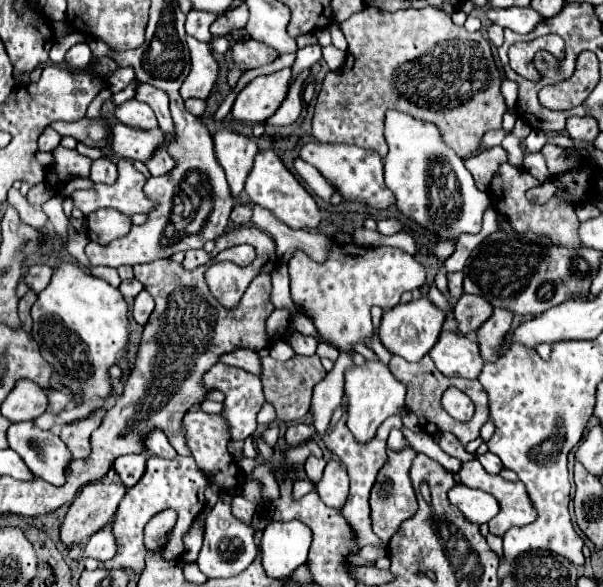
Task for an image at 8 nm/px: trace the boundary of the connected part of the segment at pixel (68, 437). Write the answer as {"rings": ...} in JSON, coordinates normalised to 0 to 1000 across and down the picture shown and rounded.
{"rings":[[[187,670],[184,676],[177,676],[171,683],[171,690],[164,697],[148,704],[141,714],[108,721],[101,727],[101,748],[104,748],[104,755],[111,755],[111,765],[118,768],[121,782],[138,782],[148,775],[148,768],[151,768],[148,744],[158,734],[158,727],[164,727],[164,721],[171,717],[174,700],[181,700],[181,693],[187,693],[194,687],[194,676],[197,676],[197,670]]]}

